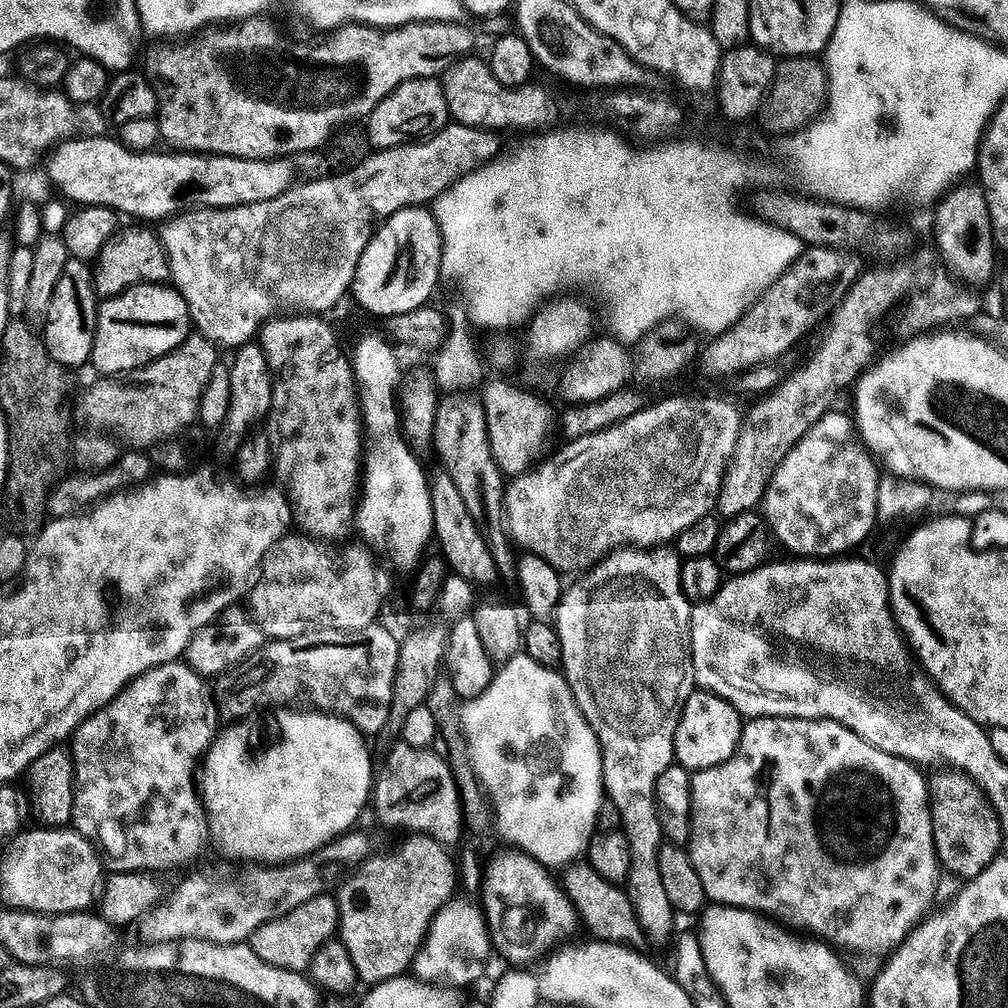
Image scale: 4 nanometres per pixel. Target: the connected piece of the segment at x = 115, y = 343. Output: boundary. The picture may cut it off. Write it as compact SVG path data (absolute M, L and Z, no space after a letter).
M139 284L137 288L101 303L91 367L96 367L104 378L124 376L137 368L146 368L183 344L193 328L188 304L175 287Z

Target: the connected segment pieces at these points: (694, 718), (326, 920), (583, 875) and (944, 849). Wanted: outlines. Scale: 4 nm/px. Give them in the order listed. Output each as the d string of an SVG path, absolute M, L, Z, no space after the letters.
M703 690L693 691L686 702L680 725L676 731L675 763L695 774L724 764L740 745L742 717L739 710L720 696Z
M331 895L314 897L312 901L298 906L279 920L264 924L250 939L250 946L262 962L301 974L307 973L312 959L320 946L337 935L340 926L340 905Z
M587 862L571 865L564 873L562 887L568 900L576 908L576 913L597 941L608 944L623 944L633 951L644 952L650 946L648 935L641 926L627 891L619 885L606 882Z
M944 770L941 776L931 777L930 799L932 801L932 825L934 826L934 846L936 858L941 869L952 876L957 876L960 882L967 882L978 878L1001 855L1000 847L1006 841L1003 827L988 798L973 783L971 778L959 771Z

